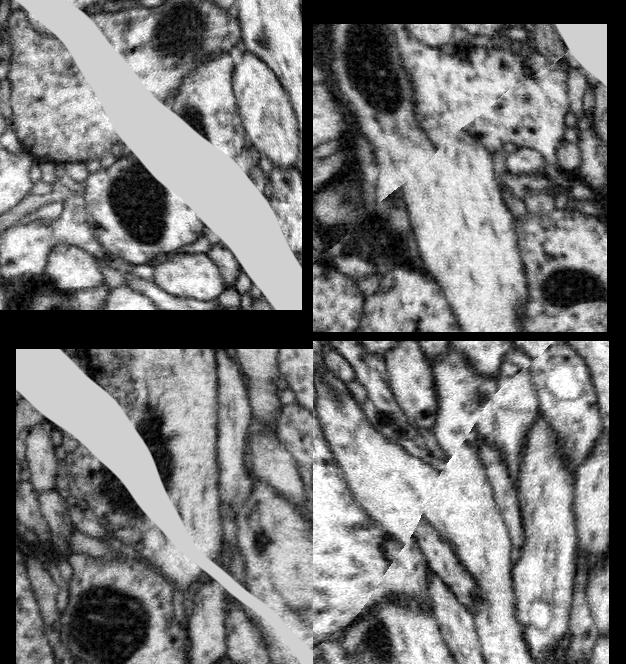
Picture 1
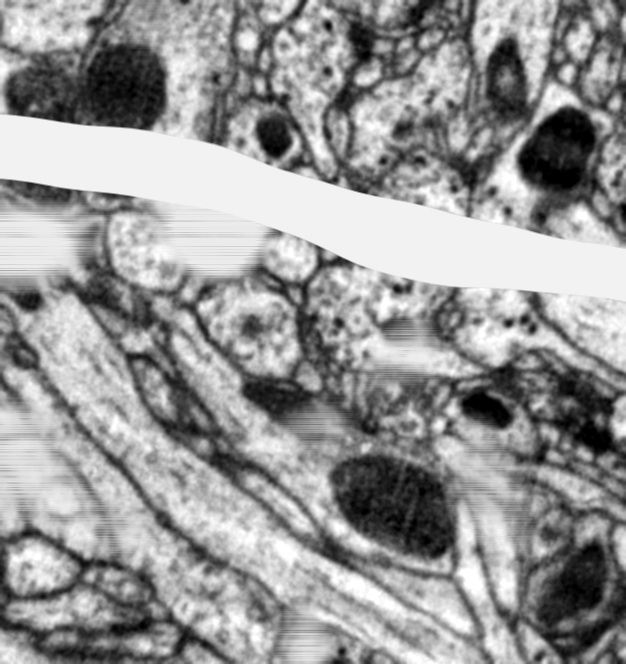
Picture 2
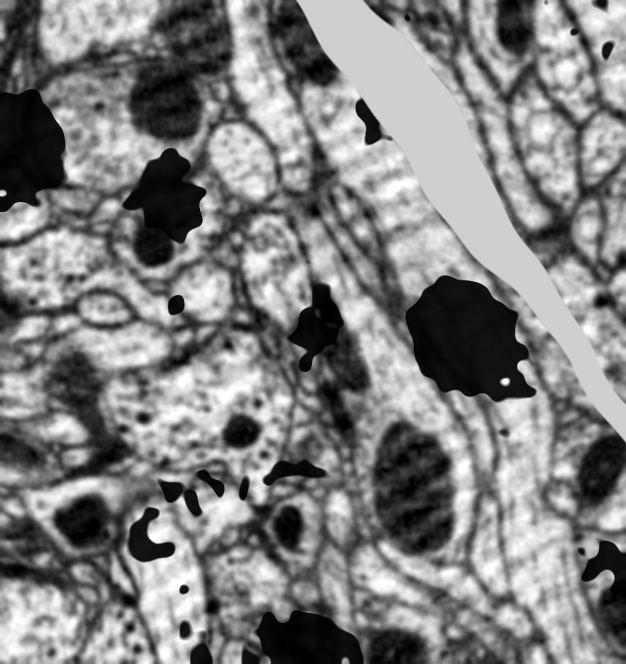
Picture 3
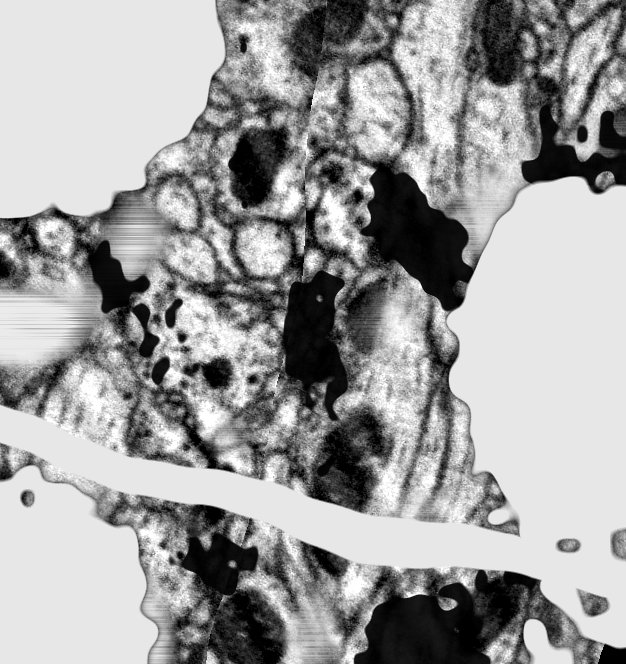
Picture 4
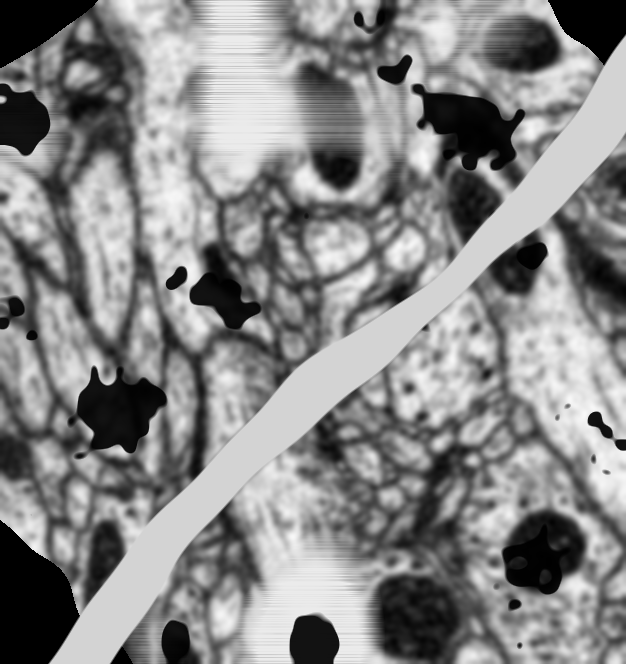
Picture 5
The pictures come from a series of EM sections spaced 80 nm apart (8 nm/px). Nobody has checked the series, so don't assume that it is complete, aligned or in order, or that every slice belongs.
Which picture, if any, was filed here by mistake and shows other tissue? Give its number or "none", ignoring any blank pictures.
none

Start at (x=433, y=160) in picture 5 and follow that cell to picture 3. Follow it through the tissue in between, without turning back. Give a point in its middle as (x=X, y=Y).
(x=102, y=309)

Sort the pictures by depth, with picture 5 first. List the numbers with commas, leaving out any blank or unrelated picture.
5, 1, 4, 3, 2

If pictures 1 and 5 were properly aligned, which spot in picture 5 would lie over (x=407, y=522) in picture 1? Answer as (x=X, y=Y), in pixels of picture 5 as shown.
(x=119, y=230)

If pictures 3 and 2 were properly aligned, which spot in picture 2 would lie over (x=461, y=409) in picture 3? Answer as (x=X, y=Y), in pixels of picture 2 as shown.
(x=313, y=528)

